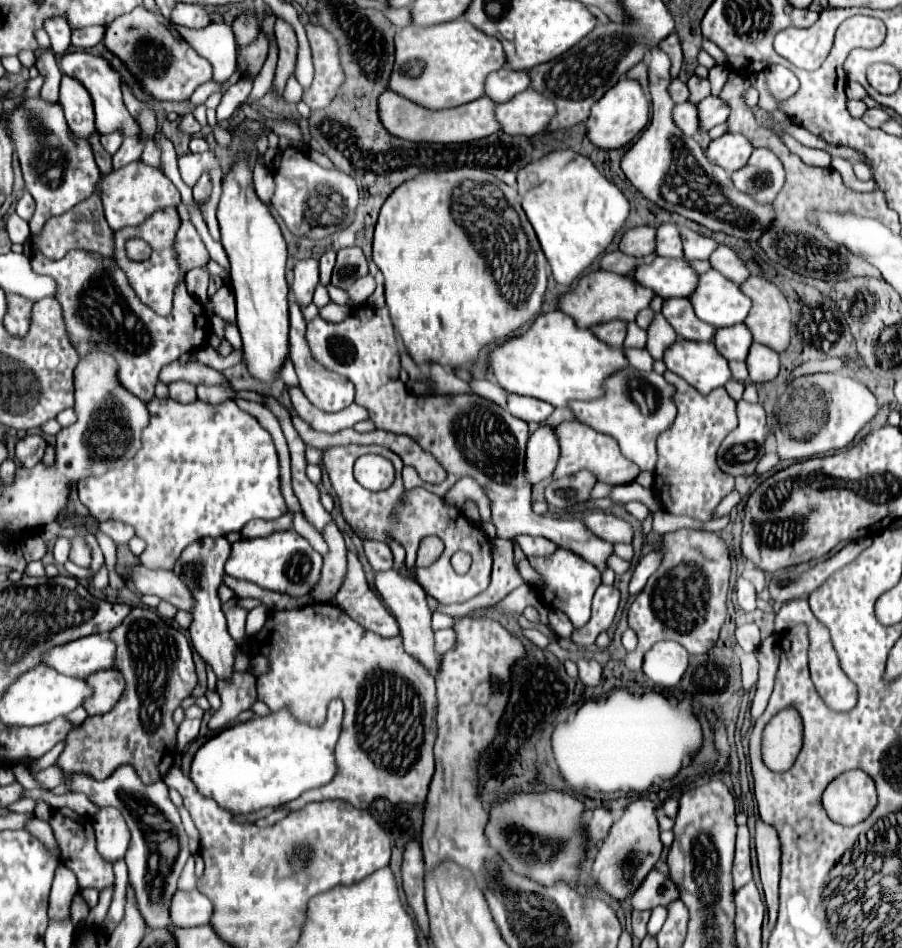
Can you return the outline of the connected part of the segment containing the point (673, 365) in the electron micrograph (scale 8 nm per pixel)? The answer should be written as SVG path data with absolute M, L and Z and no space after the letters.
M678 339L664 353L664 363L700 393L724 387L732 379L728 361L718 353L714 343Z

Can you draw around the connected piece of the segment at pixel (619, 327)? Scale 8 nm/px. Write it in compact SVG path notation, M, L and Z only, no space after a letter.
M608 321L608 323L600 323L592 327L594 335L598 335L598 339L602 339L604 343L608 343L610 347L622 347L624 339L626 339L626 321Z

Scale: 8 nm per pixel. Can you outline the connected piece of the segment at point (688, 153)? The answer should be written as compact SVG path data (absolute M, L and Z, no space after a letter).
M654 45L648 57L648 87L652 95L652 119L642 131L640 139L622 157L622 171L630 183L658 207L684 215L690 221L708 227L710 231L722 231L726 235L740 237L756 243L766 227L776 221L776 209L772 205L758 205L748 193L734 189L730 173L708 161L706 151L692 137L686 137L672 121L674 101L668 93L670 81L670 57Z

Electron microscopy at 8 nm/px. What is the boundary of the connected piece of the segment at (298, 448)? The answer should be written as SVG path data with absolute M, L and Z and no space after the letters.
M266 397L266 407L272 409L274 415L280 419L282 431L286 435L286 441L288 441L288 447L290 447L290 455L292 455L292 487L294 487L294 495L300 501L302 513L304 513L306 521L310 521L310 525L318 533L324 533L326 525L332 523L332 515L322 507L318 487L306 477L304 441L298 437L298 431L294 429L292 421L290 421L290 413L278 401L274 401L272 397Z

